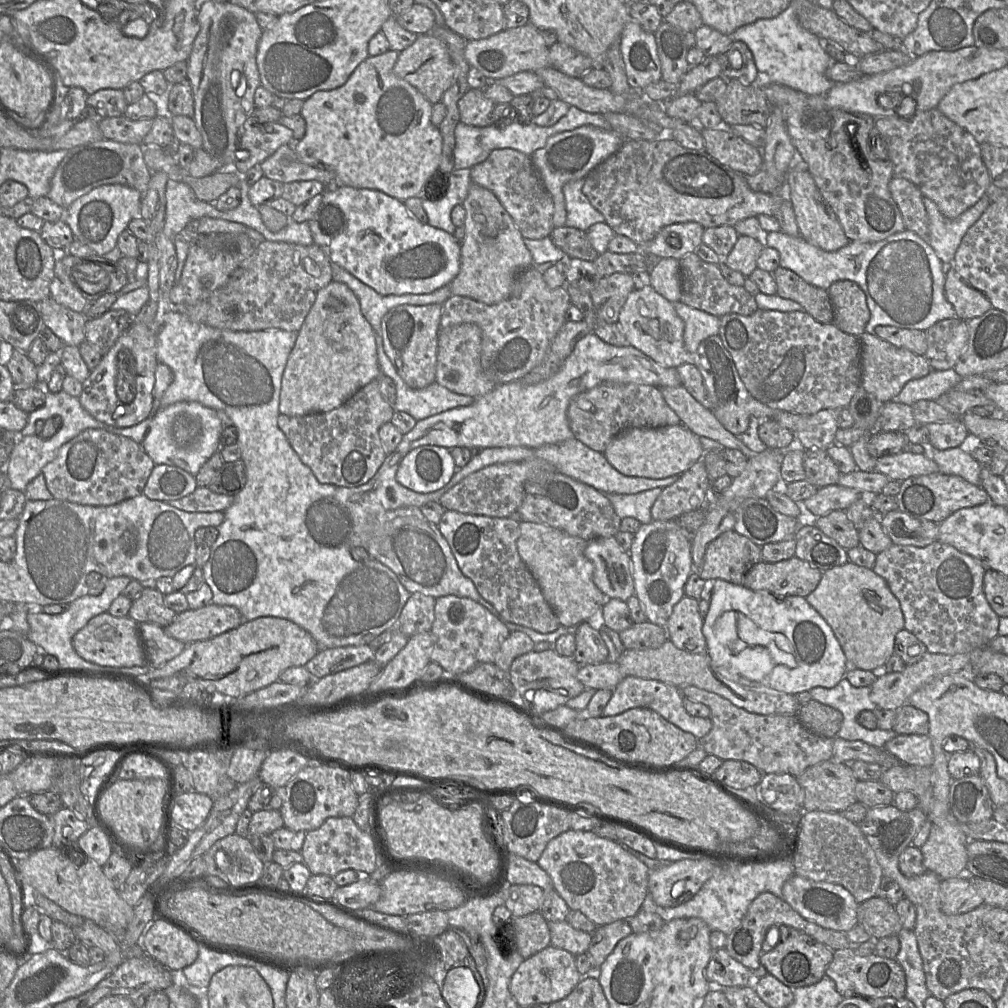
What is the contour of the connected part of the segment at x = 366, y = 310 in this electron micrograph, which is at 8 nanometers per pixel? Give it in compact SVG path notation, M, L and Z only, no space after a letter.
M331 262L331 268L332 281L344 283L353 291L363 316L380 335L382 319L392 308L399 305L443 304L452 295L449 285L428 294L381 295L338 264Z

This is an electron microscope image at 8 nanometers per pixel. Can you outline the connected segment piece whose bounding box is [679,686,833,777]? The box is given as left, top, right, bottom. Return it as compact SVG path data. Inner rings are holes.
M685 686L681 689L684 697L695 702L703 703L710 708L712 728L708 734L699 740L699 746L708 754L715 755L721 760L741 760L758 768L763 774L801 775L808 767L832 759L833 738L813 734L799 721L797 715L760 715L735 706L728 699L696 686Z

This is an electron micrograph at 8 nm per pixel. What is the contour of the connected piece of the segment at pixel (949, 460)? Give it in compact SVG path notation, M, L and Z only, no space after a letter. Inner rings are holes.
M960 447L946 450L929 449L924 453L934 460L939 472L945 475L959 476L973 485L980 486L982 465L968 451Z

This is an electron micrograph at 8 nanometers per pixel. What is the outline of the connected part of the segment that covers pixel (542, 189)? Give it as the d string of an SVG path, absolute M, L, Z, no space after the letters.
M514 149L493 150L487 159L471 168L471 181L490 191L510 214L523 238L550 237L554 229L554 203L530 156Z

